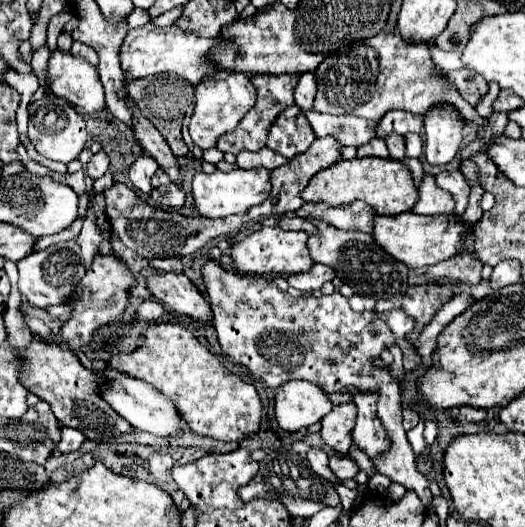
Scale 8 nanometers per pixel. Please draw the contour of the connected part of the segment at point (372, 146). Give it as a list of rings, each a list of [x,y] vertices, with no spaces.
[[[371,139],[367,145],[357,149],[357,157],[389,157],[389,151],[385,147],[385,139]]]

